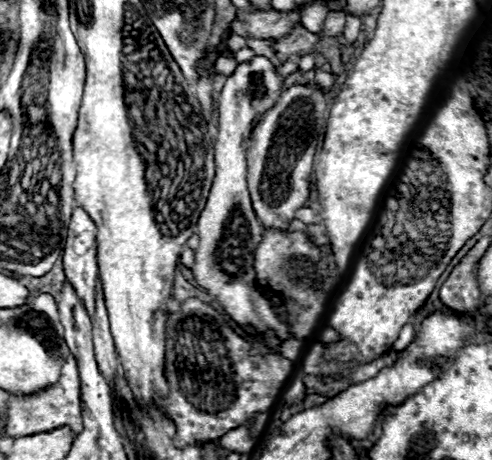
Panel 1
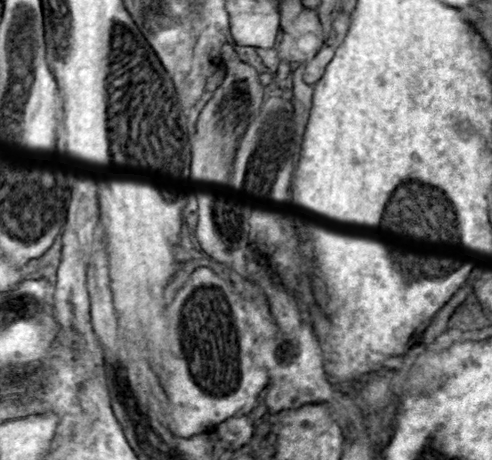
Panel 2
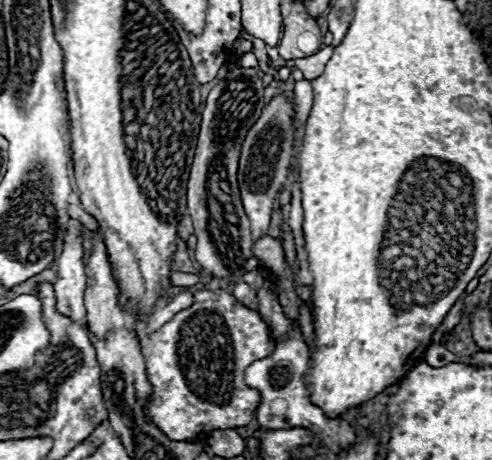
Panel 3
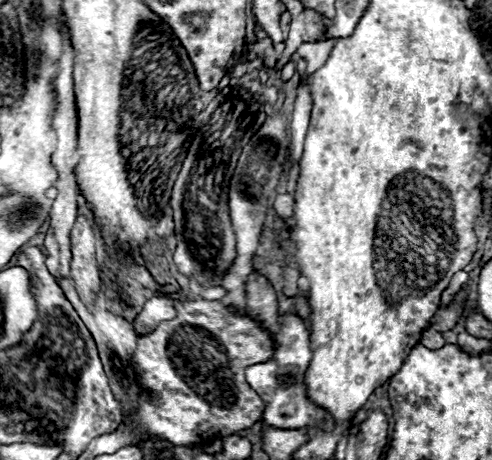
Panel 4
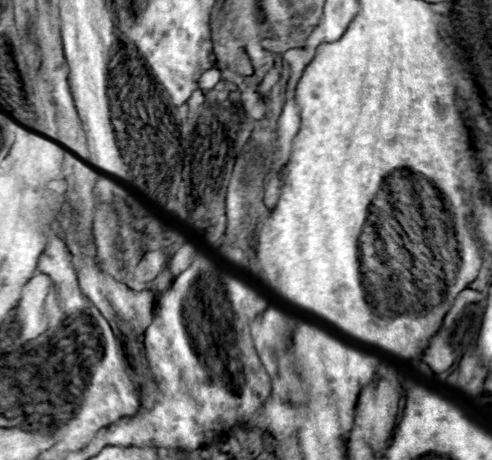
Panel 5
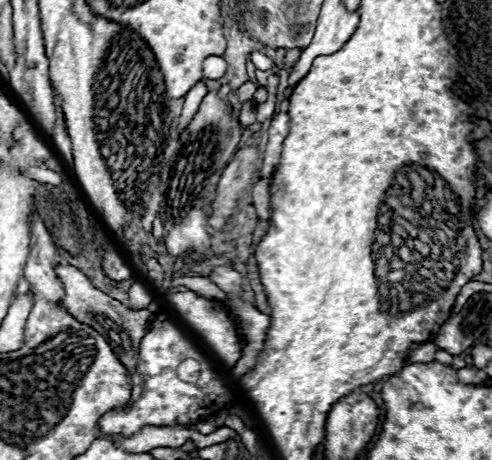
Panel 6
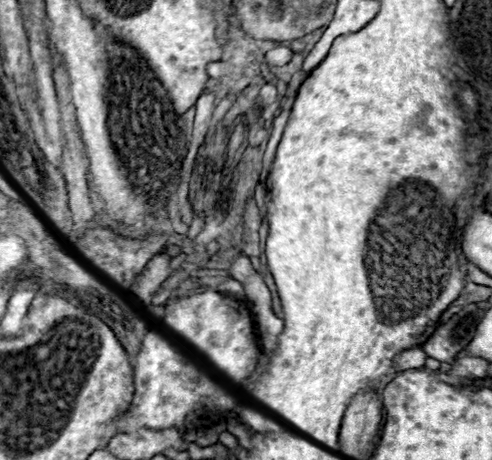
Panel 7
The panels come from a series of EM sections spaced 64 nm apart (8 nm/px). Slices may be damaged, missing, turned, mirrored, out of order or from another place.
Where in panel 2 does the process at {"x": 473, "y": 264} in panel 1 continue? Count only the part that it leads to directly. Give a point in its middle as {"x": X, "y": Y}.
{"x": 491, "y": 290}

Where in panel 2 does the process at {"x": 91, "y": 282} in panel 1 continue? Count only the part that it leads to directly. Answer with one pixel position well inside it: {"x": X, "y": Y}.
{"x": 83, "y": 213}

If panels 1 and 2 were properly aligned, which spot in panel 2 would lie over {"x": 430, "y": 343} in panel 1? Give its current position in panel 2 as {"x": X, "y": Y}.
{"x": 457, "y": 337}

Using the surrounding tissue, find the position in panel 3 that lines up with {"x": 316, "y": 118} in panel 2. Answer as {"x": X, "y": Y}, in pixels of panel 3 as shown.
{"x": 318, "y": 110}

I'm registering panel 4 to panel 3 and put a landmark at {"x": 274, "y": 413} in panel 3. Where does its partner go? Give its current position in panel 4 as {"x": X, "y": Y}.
{"x": 283, "y": 416}

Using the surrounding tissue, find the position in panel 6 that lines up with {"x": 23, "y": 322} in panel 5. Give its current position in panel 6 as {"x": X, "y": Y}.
{"x": 8, "y": 333}

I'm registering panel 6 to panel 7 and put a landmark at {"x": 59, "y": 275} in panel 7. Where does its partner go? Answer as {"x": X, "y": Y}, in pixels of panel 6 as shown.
{"x": 53, "y": 291}

